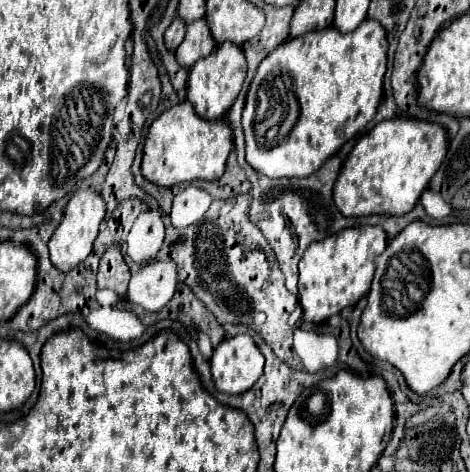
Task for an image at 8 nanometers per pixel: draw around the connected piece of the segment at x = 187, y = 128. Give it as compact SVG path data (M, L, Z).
M184 100L152 122L144 144L142 174L146 176L146 180L162 188L170 188L174 184L190 180L216 180L224 174L226 158L232 146L232 128L224 118L204 120L194 112L192 104Z

